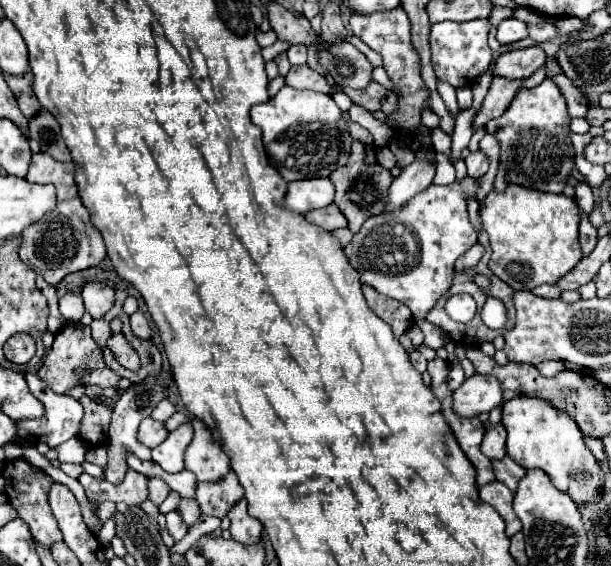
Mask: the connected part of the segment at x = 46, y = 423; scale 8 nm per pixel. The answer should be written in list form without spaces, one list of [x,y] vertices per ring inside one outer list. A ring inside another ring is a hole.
[[[27,372],[25,374],[25,380],[29,384],[29,390],[33,392],[33,396],[45,406],[45,414],[41,418],[33,418],[33,420],[17,420],[17,440],[21,442],[29,442],[29,444],[37,444],[37,442],[43,442],[49,446],[49,448],[55,448],[59,444],[63,444],[65,440],[73,438],[79,434],[79,422],[83,418],[83,408],[79,404],[79,400],[75,400],[73,396],[67,396],[67,394],[55,394],[35,372]]]

